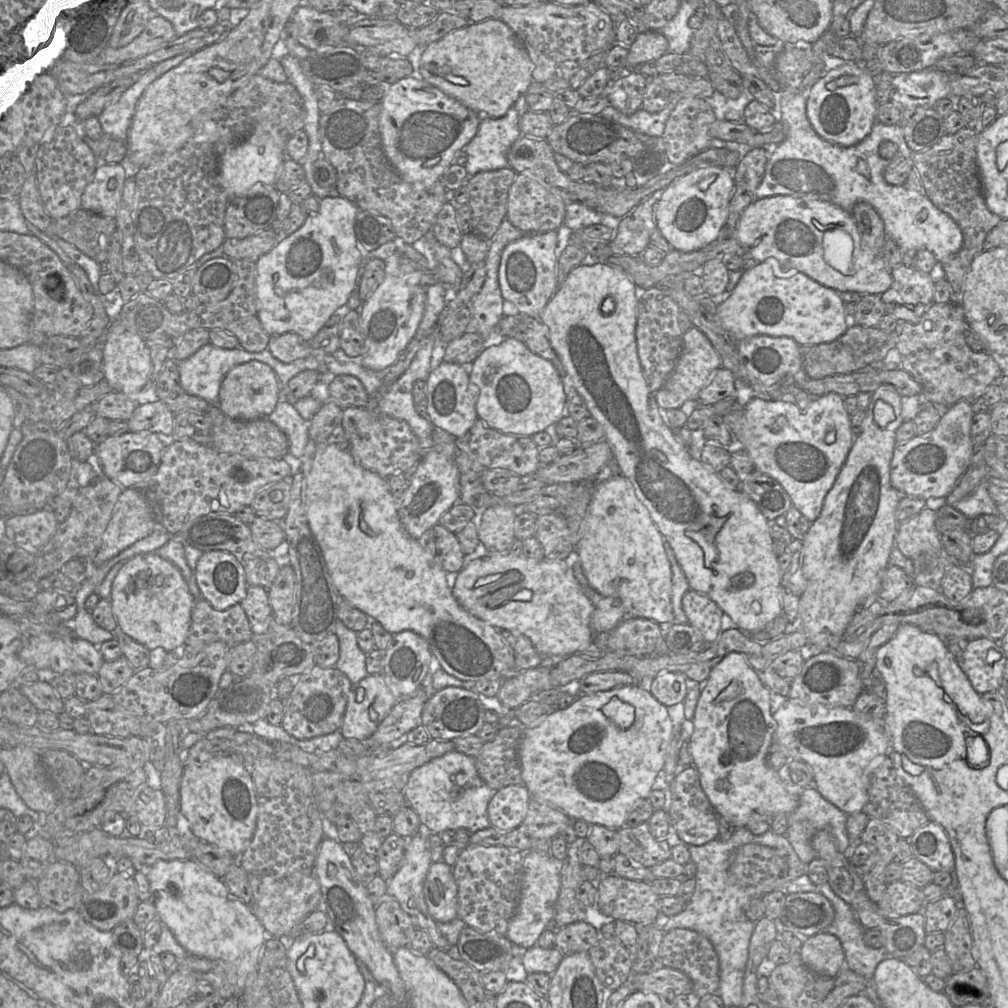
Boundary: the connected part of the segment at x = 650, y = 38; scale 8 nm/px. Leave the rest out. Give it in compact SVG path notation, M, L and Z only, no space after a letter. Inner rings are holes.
M659 30L639 32L635 41L628 49L626 67L658 60L668 51L668 41Z

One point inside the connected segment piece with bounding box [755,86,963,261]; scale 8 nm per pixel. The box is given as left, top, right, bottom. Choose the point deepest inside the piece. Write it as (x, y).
(805, 165)

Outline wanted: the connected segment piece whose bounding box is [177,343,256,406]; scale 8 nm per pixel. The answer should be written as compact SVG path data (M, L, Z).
M210 343L202 346L189 358L177 363L179 383L188 394L218 406L220 385L235 366L256 360L241 347L222 349Z

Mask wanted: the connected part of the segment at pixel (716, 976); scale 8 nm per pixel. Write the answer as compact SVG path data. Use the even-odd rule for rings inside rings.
M675 928L664 933L659 949L659 964L686 974L693 983L692 993L698 999L718 993L720 974L717 953L711 942L694 930Z

